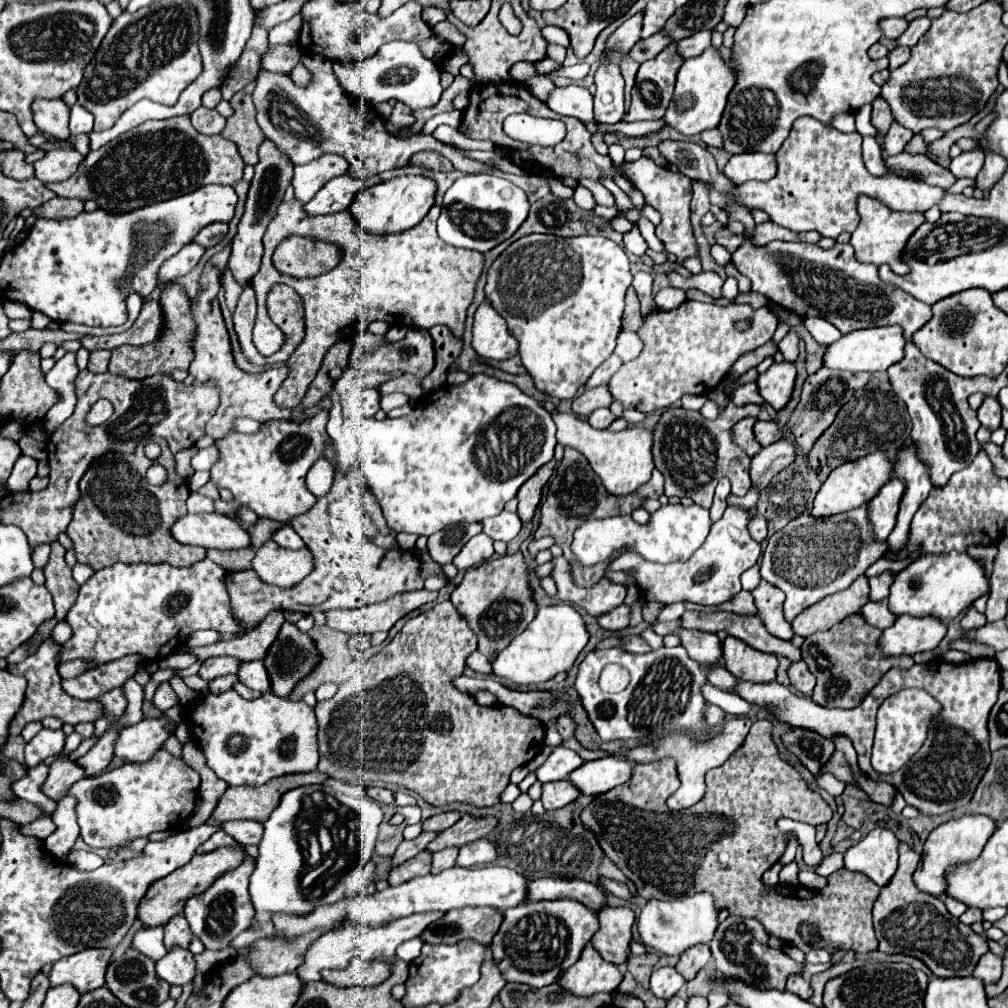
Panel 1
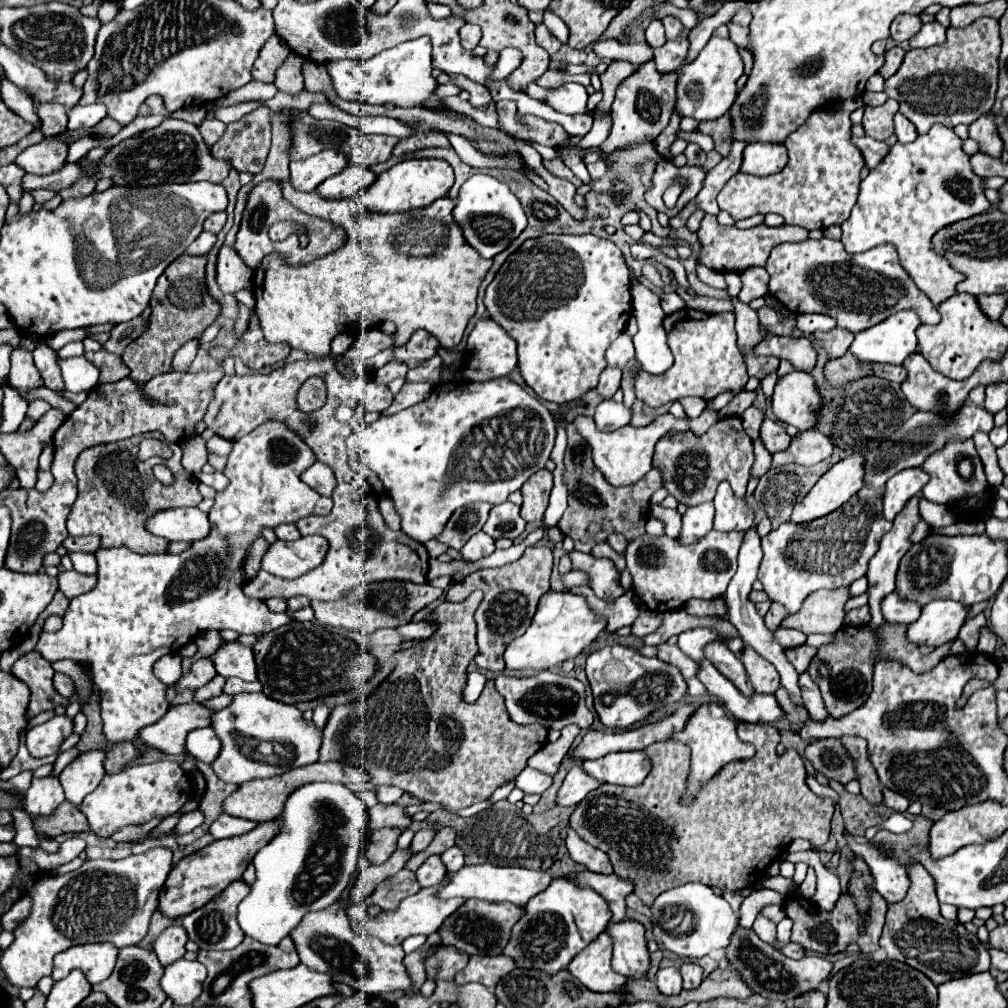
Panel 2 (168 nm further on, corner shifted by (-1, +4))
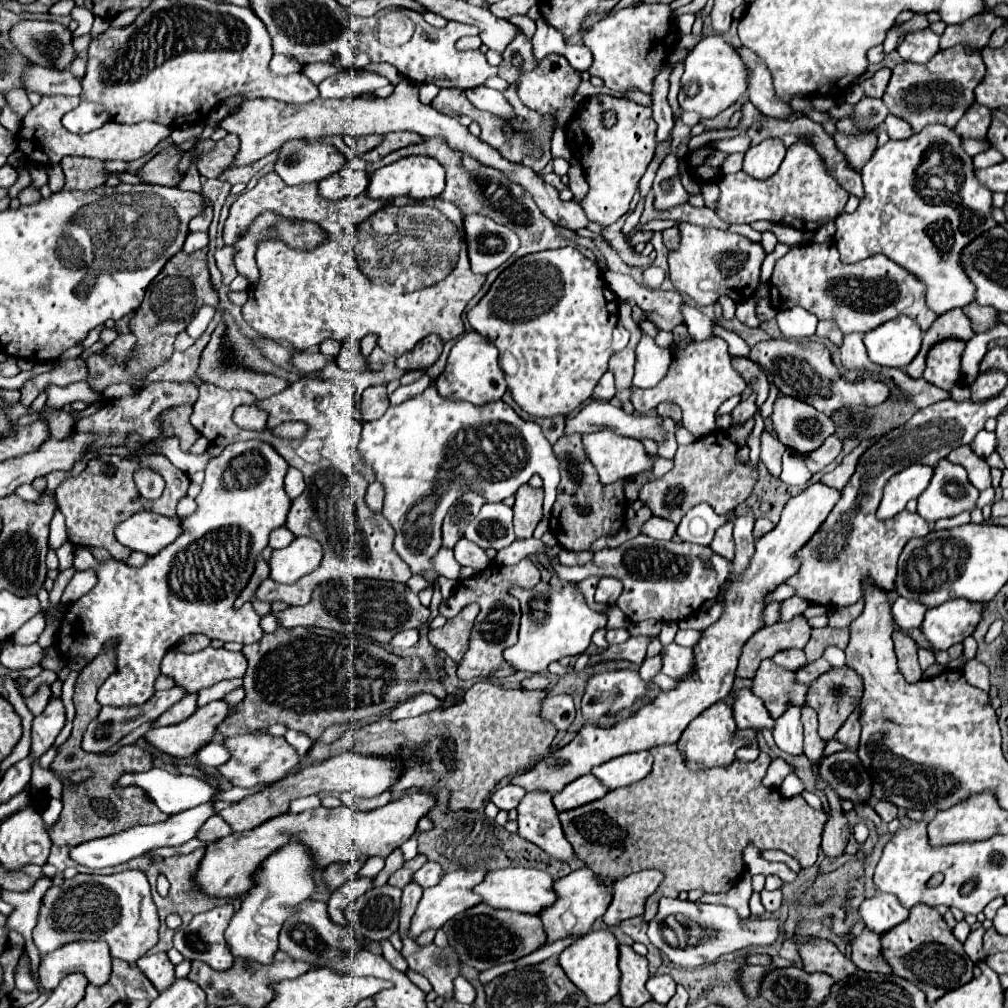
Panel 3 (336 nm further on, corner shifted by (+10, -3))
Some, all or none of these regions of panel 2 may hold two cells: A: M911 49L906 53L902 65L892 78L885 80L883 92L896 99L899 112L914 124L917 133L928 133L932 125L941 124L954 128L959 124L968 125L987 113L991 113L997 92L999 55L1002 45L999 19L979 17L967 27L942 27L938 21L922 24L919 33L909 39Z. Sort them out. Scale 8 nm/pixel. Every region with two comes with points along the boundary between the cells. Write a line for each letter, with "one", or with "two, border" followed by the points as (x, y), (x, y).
A: two, border (947, 28), (945, 39), (941, 43), (925, 48), (911, 48)

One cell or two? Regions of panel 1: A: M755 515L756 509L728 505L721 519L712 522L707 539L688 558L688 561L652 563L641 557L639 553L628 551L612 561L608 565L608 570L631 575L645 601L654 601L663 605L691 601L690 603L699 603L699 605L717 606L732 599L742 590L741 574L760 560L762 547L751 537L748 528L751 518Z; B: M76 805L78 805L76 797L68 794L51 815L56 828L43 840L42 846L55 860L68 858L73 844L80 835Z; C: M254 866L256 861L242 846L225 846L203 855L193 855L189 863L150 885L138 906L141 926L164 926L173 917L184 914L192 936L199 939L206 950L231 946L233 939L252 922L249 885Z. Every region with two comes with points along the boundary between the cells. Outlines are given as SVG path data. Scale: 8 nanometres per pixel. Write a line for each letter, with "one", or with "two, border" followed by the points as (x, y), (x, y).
A: one
B: one
C: two, border (246, 854), (240, 864), (224, 872), (202, 892), (192, 896), (184, 905), (184, 913)

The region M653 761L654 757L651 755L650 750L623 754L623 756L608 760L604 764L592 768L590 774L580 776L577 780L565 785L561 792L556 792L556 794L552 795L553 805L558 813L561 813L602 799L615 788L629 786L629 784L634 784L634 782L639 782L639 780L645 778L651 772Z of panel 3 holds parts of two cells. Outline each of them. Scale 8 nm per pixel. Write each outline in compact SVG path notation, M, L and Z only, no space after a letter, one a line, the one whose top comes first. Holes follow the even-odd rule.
M650 750L623 754L592 768L590 774L598 778L611 791L639 782L651 772L654 757Z
M585 774L565 785L561 792L552 795L552 801L555 809L561 813L602 799L608 792L610 791L593 774Z

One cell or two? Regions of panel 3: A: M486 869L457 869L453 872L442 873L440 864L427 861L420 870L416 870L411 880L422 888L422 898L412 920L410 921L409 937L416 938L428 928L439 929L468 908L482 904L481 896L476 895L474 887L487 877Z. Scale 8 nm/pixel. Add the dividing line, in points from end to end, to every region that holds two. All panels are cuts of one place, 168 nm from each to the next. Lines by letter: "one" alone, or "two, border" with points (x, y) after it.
A: two, border (442, 873), (435, 883), (422, 889)

